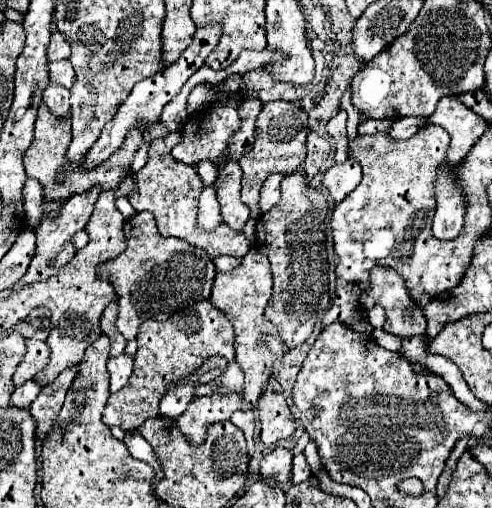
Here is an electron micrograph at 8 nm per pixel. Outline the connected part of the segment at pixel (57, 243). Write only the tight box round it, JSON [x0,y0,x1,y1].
[16,188,100,288]

